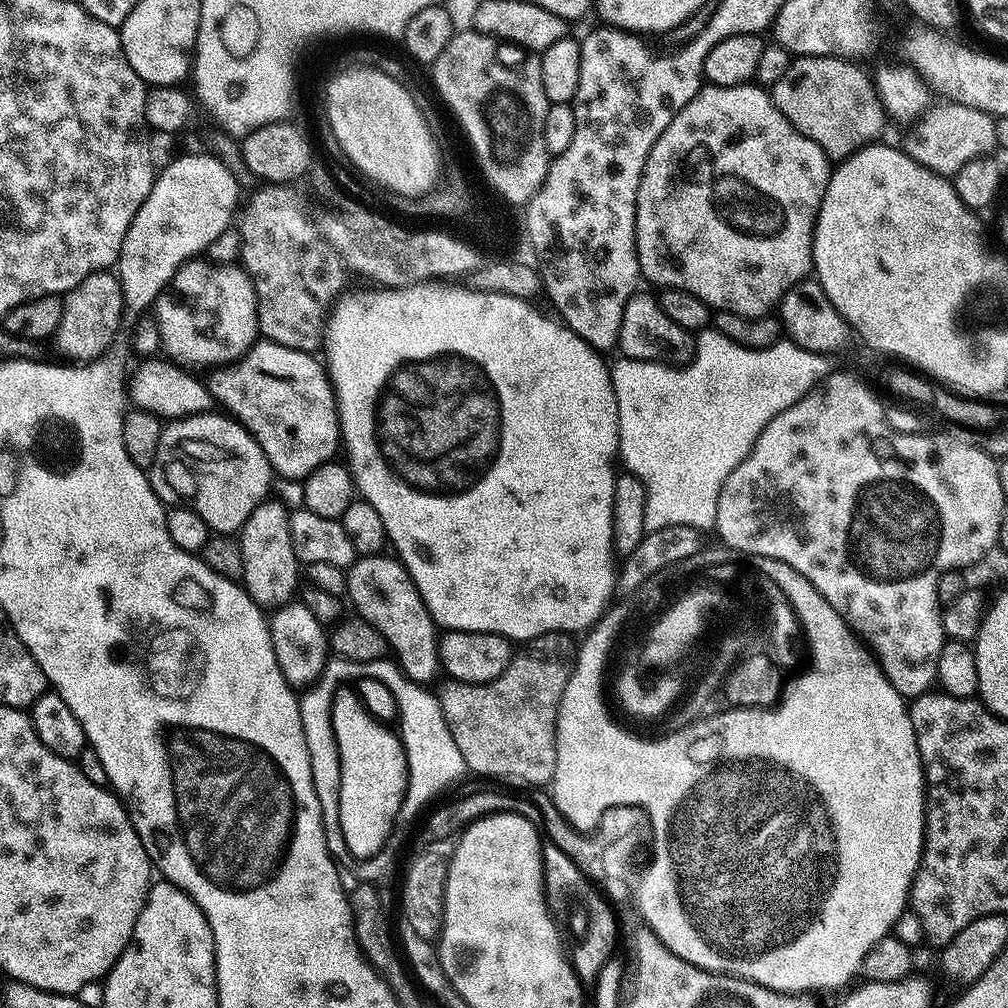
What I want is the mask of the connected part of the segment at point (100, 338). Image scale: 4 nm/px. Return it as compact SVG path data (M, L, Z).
M112 270L95 272L82 278L82 282L78 282L78 286L68 291L63 301L64 313L54 337L55 347L60 347L66 355L74 359L71 361L93 362L102 355L114 340L114 336L119 333L120 319L124 312L123 286L120 285L120 279Z

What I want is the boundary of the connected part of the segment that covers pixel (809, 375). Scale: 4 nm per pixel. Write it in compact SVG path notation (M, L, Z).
M709 326L694 336L694 351L691 360L686 364L662 364L658 360L629 360L620 358L615 365L611 365L612 385L614 394L618 398L618 426L620 427L620 451L619 459L624 460L623 467L632 475L637 476L646 486L646 526L645 532L662 530L662 526L694 526L701 530L711 529L716 523L716 511L718 510L718 498L722 486L726 482L728 475L751 454L754 442L766 430L766 426L782 410L794 406L806 395L810 389L819 384L829 372L833 371L834 364L828 361L829 357L823 352L811 352L802 350L802 346L792 343L787 338L781 338L769 348L747 348L738 346L730 342L721 332L717 332L715 327Z

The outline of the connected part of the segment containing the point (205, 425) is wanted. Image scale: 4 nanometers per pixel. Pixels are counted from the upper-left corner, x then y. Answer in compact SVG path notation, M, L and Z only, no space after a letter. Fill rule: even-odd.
M213 410L197 416L181 416L179 420L164 424L162 442L158 442L158 454L150 470L150 479L156 496L165 505L193 508L213 533L236 534L257 506L269 499L268 487L274 481L274 473L272 464L254 437L235 419Z

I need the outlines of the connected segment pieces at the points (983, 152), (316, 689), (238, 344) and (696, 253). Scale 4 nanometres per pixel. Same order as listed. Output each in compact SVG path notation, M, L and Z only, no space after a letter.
M951 102L938 104L919 121L918 127L915 129L915 131L917 130L916 137L913 138L912 145L907 145L908 155L913 156L917 164L926 166L930 171L937 172L939 176L952 178L955 177L958 170L962 170L962 166L966 166L966 162L991 157L992 151L997 151L996 120L990 113Z
M341 658L329 659L328 665L320 677L316 679L316 683L303 693L300 700L300 713L304 723L306 742L310 750L310 766L312 767L314 786L318 794L318 802L322 806L328 850L332 854L332 859L341 869L348 865L348 860L346 860L346 854L342 848L342 838L340 838L338 820L336 820L338 762L336 762L336 748L334 748L332 730L330 730L330 722L328 722L328 704L330 704L330 692L340 678L360 676L360 674L378 674L378 678L382 678L390 686L392 694L398 700L396 714L404 724L404 736L406 736L408 754L410 754L410 768L412 768L412 784L410 784L410 792L408 792L408 798L406 798L402 814L400 814L401 822L405 825L412 822L412 819L419 814L420 807L427 800L434 799L443 788L450 787L460 775L465 775L466 772L462 753L458 750L458 746L454 746L454 738L446 726L446 718L440 709L440 701L433 693L431 696L427 692L429 690L427 687L417 684L414 680L409 680L399 667L388 658L370 662L350 661Z
M198 263L182 265L155 300L160 347L167 359L181 366L229 364L244 356L258 339L256 291L243 267Z
M749 82L738 86L718 86L705 83L678 114L662 130L658 142L650 150L646 158L646 166L642 170L642 182L638 182L638 202L636 203L636 253L640 263L640 274L645 281L657 284L657 289L677 288L683 292L694 294L709 309L716 312L733 312L739 316L767 316L779 305L780 299L800 280L809 279L813 271L812 239L816 237L816 219L822 206L822 198L828 189L828 179L832 176L833 165L828 156L818 146L818 142L810 142L806 134L794 130L786 118L782 118L782 110L774 106L771 95L763 87Z

